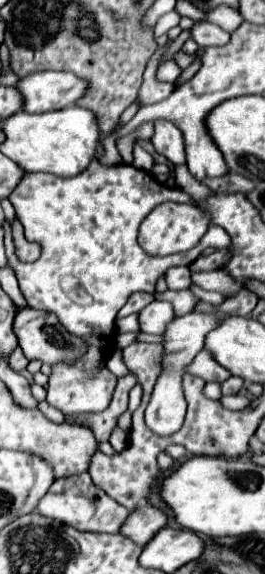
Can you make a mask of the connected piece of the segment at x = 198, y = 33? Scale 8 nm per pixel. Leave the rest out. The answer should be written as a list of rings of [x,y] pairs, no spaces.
[[[200,21],[192,27],[192,39],[200,45],[200,47],[210,47],[210,45],[226,45],[230,41],[230,33],[224,31],[218,25],[212,25],[208,21]]]

